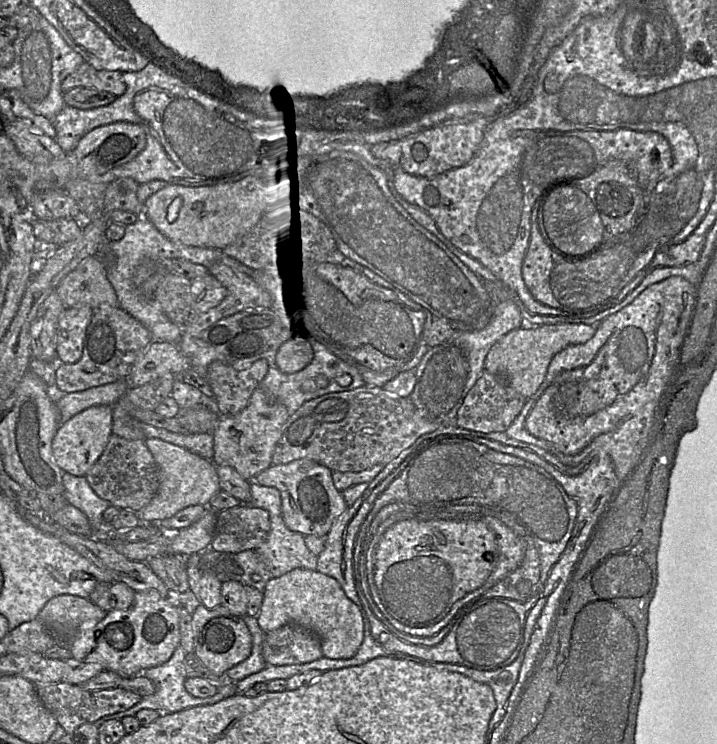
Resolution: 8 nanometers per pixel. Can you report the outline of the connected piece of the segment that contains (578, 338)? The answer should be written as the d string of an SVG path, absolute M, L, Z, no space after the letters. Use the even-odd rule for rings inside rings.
M557 323L538 328L518 328L505 334L489 350L484 369L491 374L507 378L510 386L525 399L532 396L543 382L548 365L554 355L568 346L590 340L597 325L584 323Z

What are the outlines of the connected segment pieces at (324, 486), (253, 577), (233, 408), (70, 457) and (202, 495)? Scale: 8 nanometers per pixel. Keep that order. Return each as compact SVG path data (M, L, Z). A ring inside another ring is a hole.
M298 459L286 464L272 464L260 471L254 480L279 490L282 518L287 528L304 536L326 536L335 519L347 507L342 492L333 484L331 474L332 470L320 463Z
M208 547L199 554L201 567L214 573L221 582L234 580L264 592L266 583L271 579L256 549L232 553Z
M264 358L254 361L244 370L236 370L222 360L211 362L207 367L206 381L214 394L218 413L234 415L243 410L267 370Z
M95 405L86 408L58 427L52 441L53 459L64 472L85 477L103 453L111 434L111 406Z
M146 438L144 441L159 470L159 488L153 499L135 512L141 523L155 523L172 517L190 505L208 506L211 497L220 490L215 464L184 447L160 438Z

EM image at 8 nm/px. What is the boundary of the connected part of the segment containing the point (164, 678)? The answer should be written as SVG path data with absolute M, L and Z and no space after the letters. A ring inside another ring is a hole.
M179 644L176 647L171 658L167 662L165 662L162 665L151 667L142 671L142 674L144 676L146 676L148 679L154 682L156 686L155 692L149 696L142 697L142 699L131 708L121 711L121 712L104 716L98 719L97 721L95 721L94 724L99 728L106 721L114 720L114 719L121 720L122 718L126 716L136 715L136 713L139 710L145 709L145 708L157 710L161 714L169 714L169 713L177 712L177 711L184 710L184 709L194 707L194 706L214 704L220 700L223 700L227 697L230 697L238 693L236 682L232 680L228 680L224 677L223 680L220 680L220 682L218 683L218 689L216 693L210 697L200 698L200 697L195 697L189 694L184 686L184 682L187 678L185 667L184 667L184 659L185 659L186 654L187 654L186 651Z

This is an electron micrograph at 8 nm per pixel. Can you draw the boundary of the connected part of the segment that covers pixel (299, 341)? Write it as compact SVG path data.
M295 330L283 341L276 353L276 363L284 373L294 373L303 369L313 357L311 333Z

